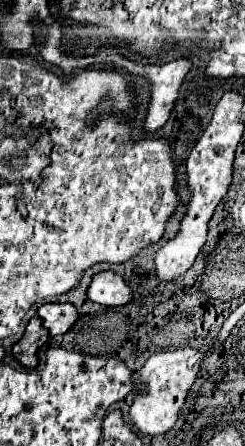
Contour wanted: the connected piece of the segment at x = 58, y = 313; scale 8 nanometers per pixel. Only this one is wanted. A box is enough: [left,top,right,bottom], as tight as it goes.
[38,302,78,336]

